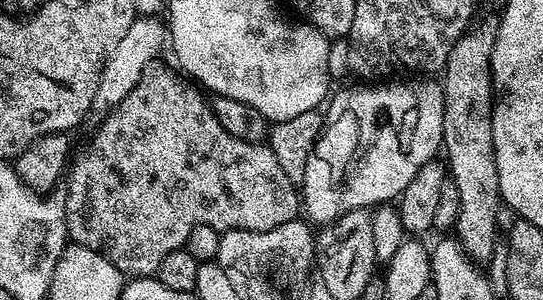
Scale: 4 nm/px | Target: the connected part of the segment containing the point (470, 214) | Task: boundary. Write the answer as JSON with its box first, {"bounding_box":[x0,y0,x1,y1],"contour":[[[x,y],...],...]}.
{"bounding_box":[441,17,500,263],"contour":[[[486,17],[475,20],[470,28],[451,49],[448,55],[444,75],[446,81],[441,82],[442,102],[444,103],[444,123],[442,124],[442,149],[445,164],[448,166],[449,180],[454,182],[459,192],[459,215],[456,224],[456,239],[462,250],[475,263],[490,261],[494,257],[494,240],[498,233],[498,205],[500,209],[500,183],[494,158],[494,140],[492,139],[492,115],[494,114],[494,97],[492,96],[492,74],[490,60],[498,34],[498,21]]]}

